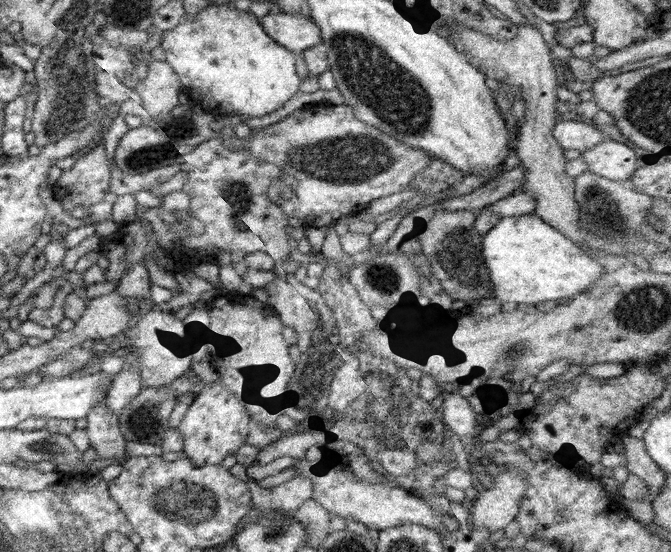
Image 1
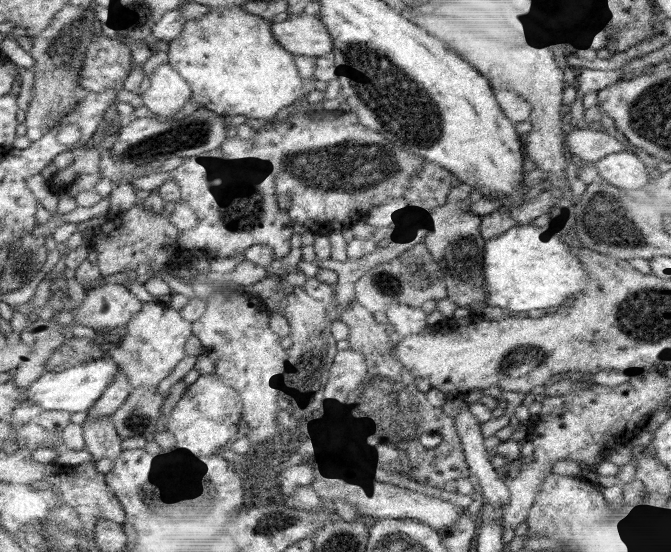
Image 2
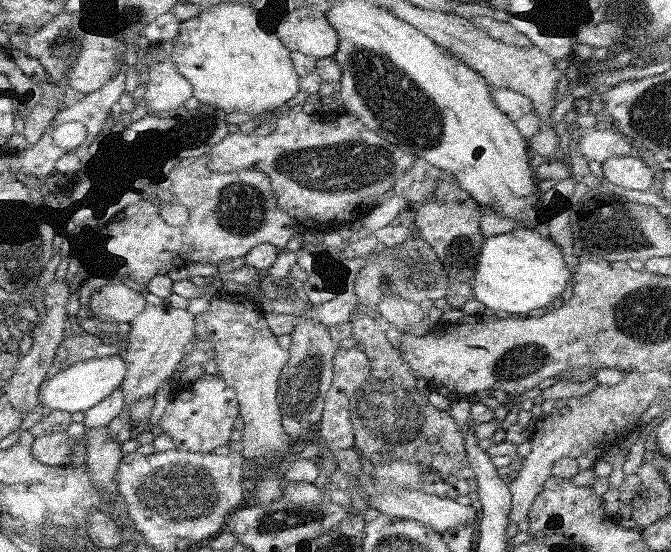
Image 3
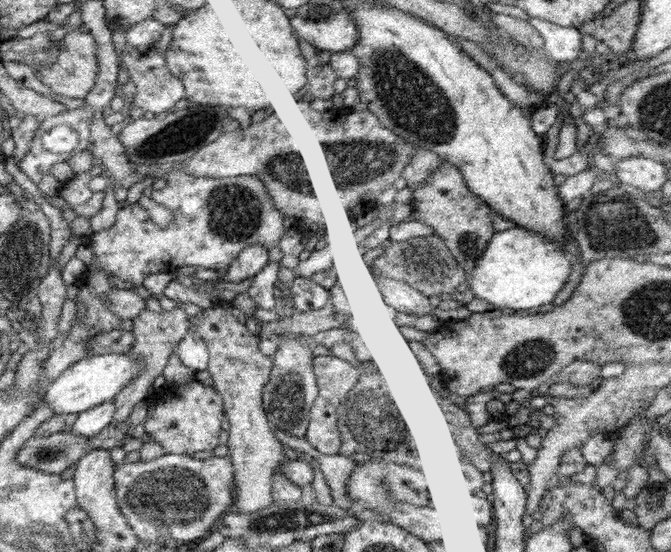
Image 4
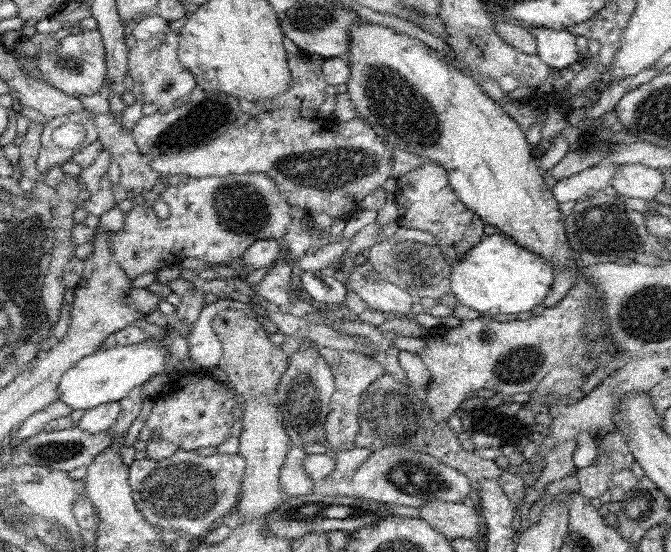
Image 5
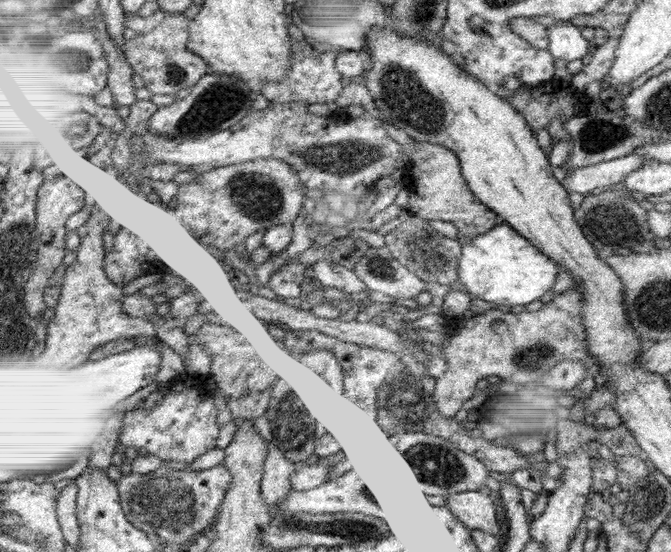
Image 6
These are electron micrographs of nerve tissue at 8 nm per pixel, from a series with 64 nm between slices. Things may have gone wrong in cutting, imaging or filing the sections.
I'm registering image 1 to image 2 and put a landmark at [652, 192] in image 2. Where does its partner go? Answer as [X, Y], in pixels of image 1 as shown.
[646, 185]

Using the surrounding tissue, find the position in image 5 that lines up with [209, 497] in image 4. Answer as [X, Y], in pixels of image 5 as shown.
[219, 492]

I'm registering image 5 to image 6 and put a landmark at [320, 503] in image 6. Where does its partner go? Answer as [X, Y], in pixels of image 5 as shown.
[339, 487]

